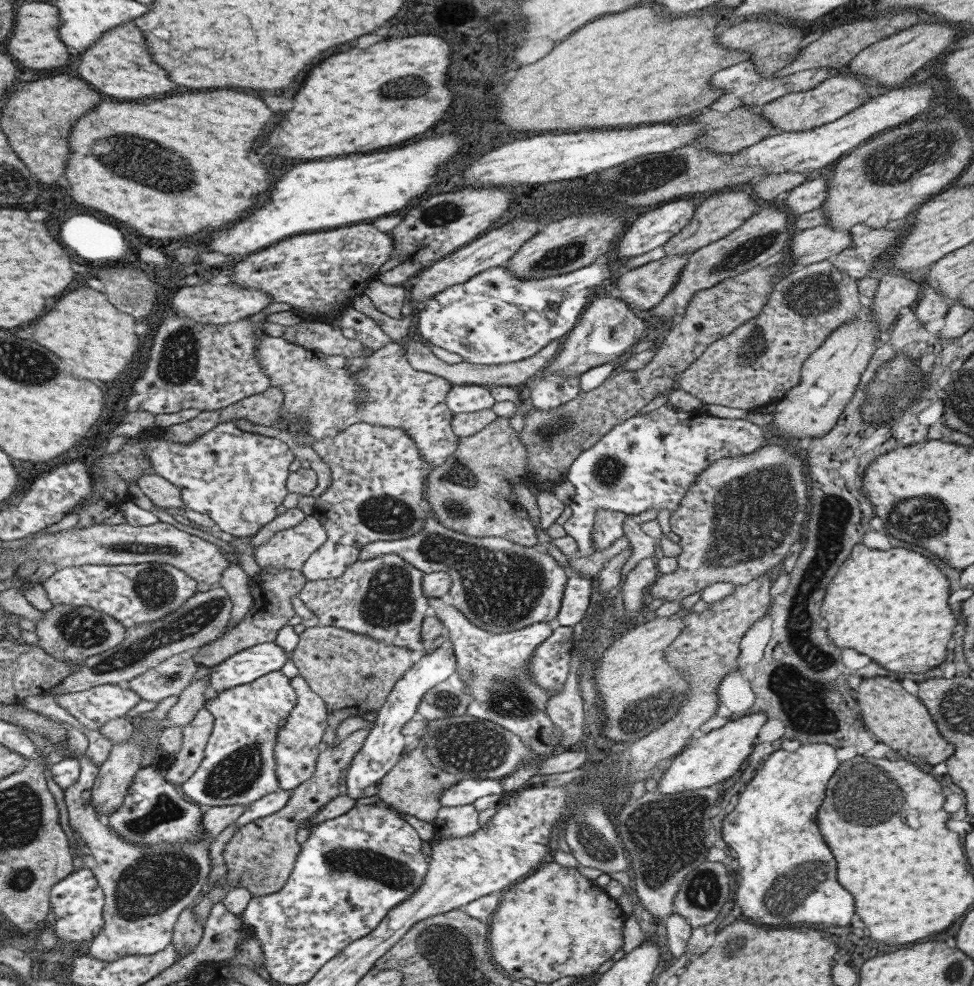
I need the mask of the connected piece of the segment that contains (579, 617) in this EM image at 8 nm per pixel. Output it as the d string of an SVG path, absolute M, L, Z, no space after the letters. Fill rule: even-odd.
M569 575L561 600L556 625L574 626L583 620L592 598L592 581L590 577Z

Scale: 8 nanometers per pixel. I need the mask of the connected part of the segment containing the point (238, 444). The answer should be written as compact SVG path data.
M232 421L217 424L212 430L209 430L208 433L203 434L201 437L198 437L196 440L190 441L189 443L175 443L174 441L164 440L162 437L155 438L152 441L146 439L145 442L145 456L149 458L151 469L154 470L158 476L162 476L162 478L165 478L168 482L171 482L176 486L176 488L180 489L180 496L182 497L186 509L192 509L196 512L208 515L215 522L216 528L228 532L228 534L233 534L235 537L254 536L265 524L274 520L276 515L278 515L276 513L276 508L282 504L282 501L286 498L286 494L289 493L287 492L285 485L290 474L288 466L290 466L295 459L291 448L279 438L242 431L236 427Z

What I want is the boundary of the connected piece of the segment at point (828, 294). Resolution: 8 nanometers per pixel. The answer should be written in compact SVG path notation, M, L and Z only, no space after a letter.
M831 259L796 269L796 272L774 285L770 298L757 317L738 326L727 337L710 344L704 353L687 366L679 374L675 388L689 392L706 405L724 405L754 411L759 406L776 403L800 382L803 362L820 348L826 337L838 327L852 322L861 312L862 305L858 295L856 280L834 267Z

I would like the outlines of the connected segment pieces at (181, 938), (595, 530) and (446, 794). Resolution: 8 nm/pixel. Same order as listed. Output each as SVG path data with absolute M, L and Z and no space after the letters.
M196 900L191 906L182 910L177 923L173 927L173 939L171 942L179 952L189 952L197 946L203 935L204 922L195 918L193 908Z
M600 509L592 528L594 552L608 549L614 540L623 535L623 522L628 516L623 512Z
M462 779L458 784L450 786L442 792L439 801L442 807L456 807L473 804L478 798L492 795L505 795L507 791L502 787L501 780Z

